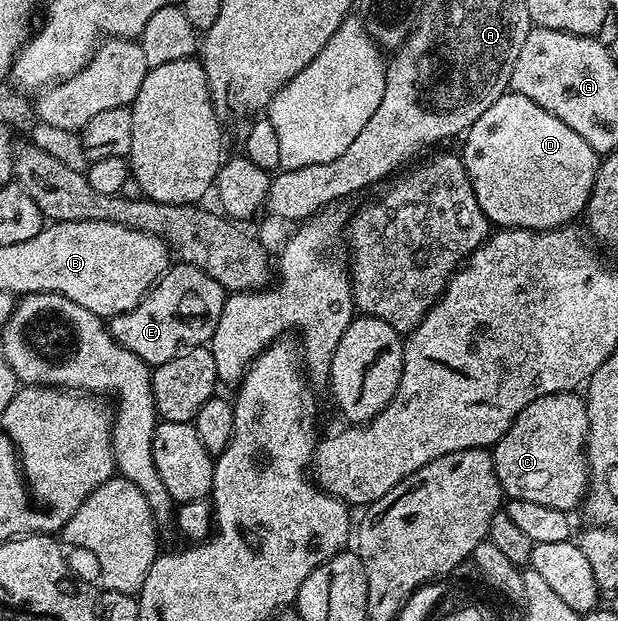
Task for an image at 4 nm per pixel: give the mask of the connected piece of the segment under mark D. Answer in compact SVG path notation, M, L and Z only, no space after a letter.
M512 90L505 92L487 111L479 114L479 118L475 118L475 122L464 133L464 140L465 145L459 149L459 155L461 161L465 163L467 178L471 182L471 190L475 190L475 198L490 225L496 226L498 229L529 228L532 232L544 232L547 228L572 225L573 219L576 216L578 219L584 213L595 182L599 153L591 146L587 146L587 142L583 142L583 138L579 138L579 134L575 134L575 130L571 130L571 126L567 126L567 122L559 122L559 118L555 118L555 114L547 114L547 110L543 110L543 106L535 106L535 102L531 102L531 98L523 98L523 94Z

